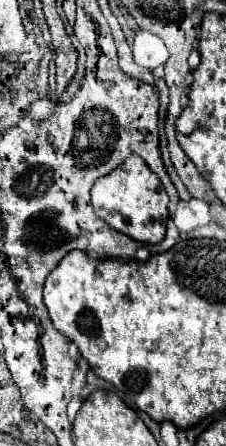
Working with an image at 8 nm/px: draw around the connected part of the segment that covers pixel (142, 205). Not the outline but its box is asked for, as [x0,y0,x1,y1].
[92,157,168,245]

